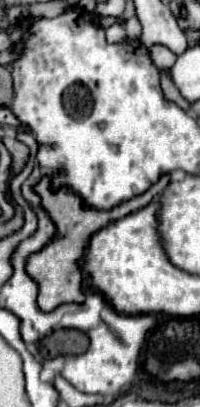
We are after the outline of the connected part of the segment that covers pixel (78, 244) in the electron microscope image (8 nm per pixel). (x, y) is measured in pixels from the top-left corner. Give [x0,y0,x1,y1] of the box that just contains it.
[27,176,169,312]

